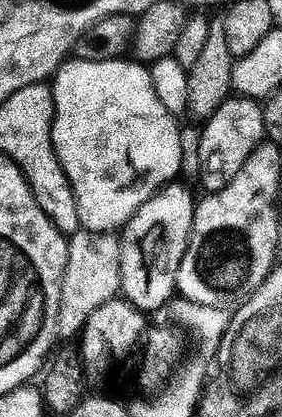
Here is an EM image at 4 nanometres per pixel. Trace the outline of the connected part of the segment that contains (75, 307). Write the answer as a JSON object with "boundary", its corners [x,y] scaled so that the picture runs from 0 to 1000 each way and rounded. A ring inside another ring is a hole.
{"boundary":[[[305,556],[262,561],[245,576],[238,647],[223,657],[216,722],[209,724],[209,782],[202,803],[220,818],[270,818],[291,803],[337,743],[418,717],[429,698],[433,568],[394,556]]]}

